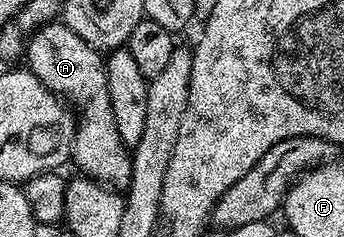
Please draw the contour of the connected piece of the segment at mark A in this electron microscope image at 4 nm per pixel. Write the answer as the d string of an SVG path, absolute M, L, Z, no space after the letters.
M53 20L32 31L26 42L27 58L27 69L38 76L38 80L42 80L50 92L60 95L65 103L78 111L71 157L71 161L76 162L80 169L77 171L85 178L93 178L113 188L127 187L132 176L132 156L115 126L110 93L107 92L105 55L86 44L86 40L82 40L82 36L78 36L78 32L71 30L64 21Z

